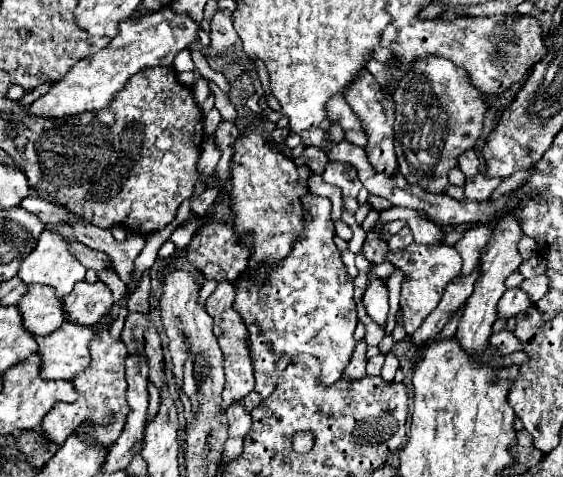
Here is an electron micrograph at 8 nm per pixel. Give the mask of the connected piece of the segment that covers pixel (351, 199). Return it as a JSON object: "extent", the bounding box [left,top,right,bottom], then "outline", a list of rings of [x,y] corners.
{"extent":[323,161,361,213],"outline":[[[331,161],[327,169],[323,171],[323,181],[337,185],[343,191],[343,201],[345,201],[345,211],[353,213],[357,211],[357,193],[361,191],[361,181],[353,169],[353,165]]]}

